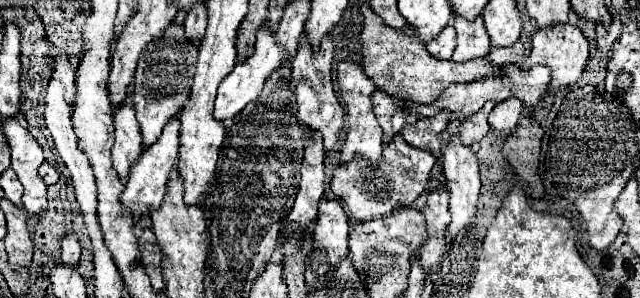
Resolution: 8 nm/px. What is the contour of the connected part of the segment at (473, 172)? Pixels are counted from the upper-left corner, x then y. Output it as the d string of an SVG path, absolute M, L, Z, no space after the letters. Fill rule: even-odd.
M450 139L446 143L446 149L444 149L444 163L442 163L442 173L444 173L444 179L448 183L448 191L450 191L450 213L452 213L452 223L448 225L448 243L452 243L460 233L464 233L464 229L472 223L474 215L476 215L476 201L478 201L478 195L480 195L480 167L478 167L478 157L476 153L472 151L472 147L468 145L462 145L460 139Z

